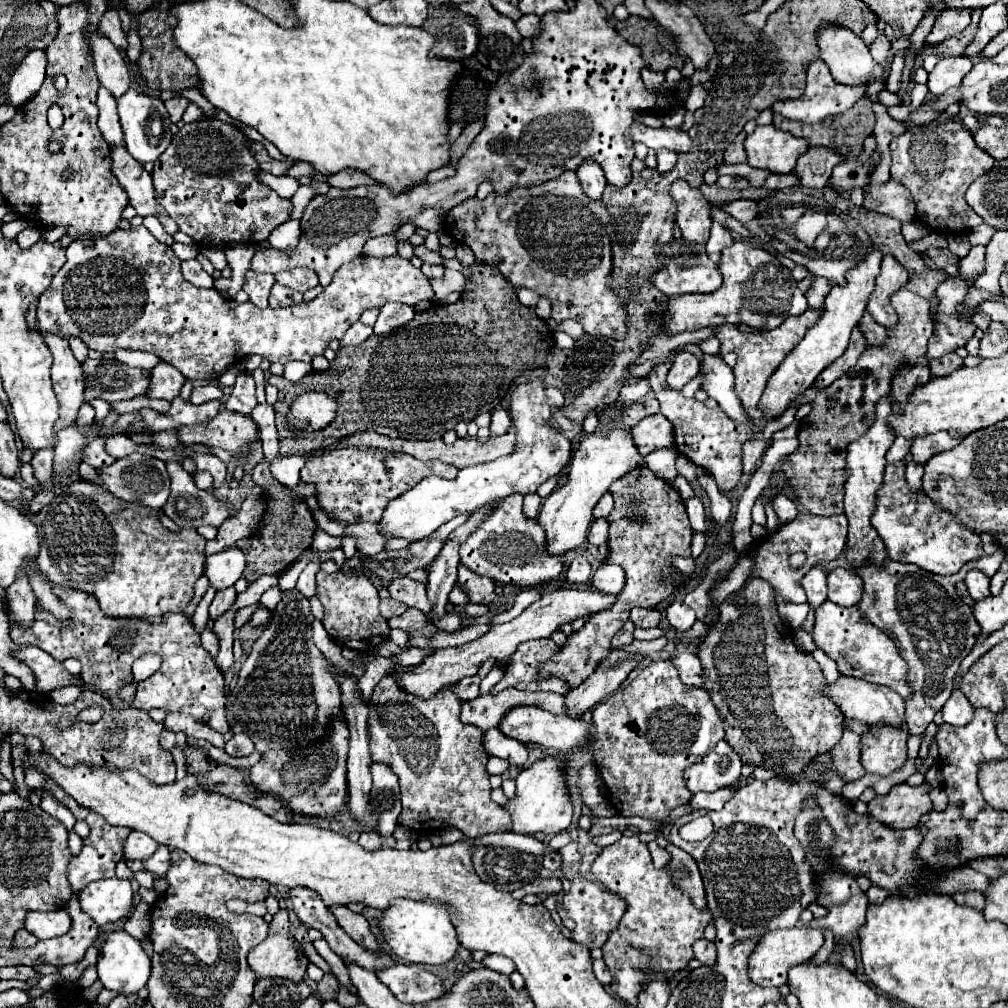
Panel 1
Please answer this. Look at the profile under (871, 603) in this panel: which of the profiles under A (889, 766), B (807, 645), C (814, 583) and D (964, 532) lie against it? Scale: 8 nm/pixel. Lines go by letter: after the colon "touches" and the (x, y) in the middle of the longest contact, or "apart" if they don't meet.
A: touches (907, 728)
B: apart
C: apart
D: touches (920, 567)

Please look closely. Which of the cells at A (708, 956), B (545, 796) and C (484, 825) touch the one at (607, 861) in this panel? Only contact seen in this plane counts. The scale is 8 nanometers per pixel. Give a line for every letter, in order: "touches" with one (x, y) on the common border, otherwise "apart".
A: touches (692, 945)
B: apart
C: apart

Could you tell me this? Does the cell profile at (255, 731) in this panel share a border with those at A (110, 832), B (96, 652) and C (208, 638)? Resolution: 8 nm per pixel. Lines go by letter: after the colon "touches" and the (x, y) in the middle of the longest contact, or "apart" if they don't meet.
A: apart
B: touches (225, 710)
C: apart

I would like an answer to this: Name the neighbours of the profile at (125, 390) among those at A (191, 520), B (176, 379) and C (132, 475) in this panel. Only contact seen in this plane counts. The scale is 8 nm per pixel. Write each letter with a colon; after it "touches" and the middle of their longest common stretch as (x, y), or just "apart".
A: apart
B: touches (147, 386)
C: apart

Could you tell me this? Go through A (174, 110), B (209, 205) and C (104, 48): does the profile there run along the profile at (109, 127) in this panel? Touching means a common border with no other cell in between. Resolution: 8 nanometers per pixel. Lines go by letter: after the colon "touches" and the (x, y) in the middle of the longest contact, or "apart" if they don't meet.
A: apart
B: apart
C: touches (108, 90)

